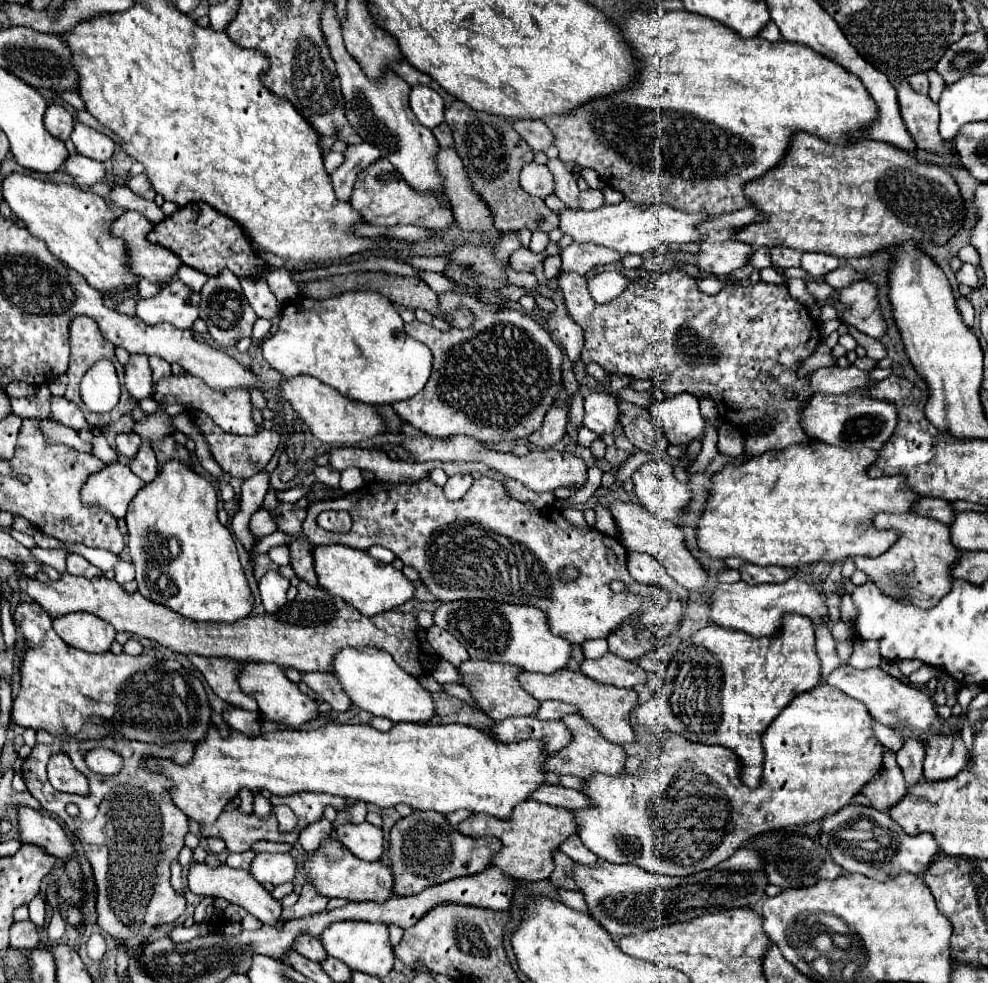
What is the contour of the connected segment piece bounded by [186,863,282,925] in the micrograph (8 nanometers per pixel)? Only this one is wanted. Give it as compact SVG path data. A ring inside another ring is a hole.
M190 863L188 875L186 875L186 883L188 883L188 889L194 895L212 897L212 899L222 897L222 899L226 899L230 903L236 903L236 905L244 907L250 915L254 915L258 921L262 921L266 925L276 925L280 921L282 907L280 907L278 899L274 899L258 881L254 881L254 877L248 871L232 869L226 863L222 863L218 867L210 867L206 863Z

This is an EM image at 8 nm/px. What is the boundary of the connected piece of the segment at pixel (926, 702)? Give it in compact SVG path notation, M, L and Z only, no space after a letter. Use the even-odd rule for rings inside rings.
M840 665L836 671L832 671L828 675L826 683L836 687L836 689L840 689L848 697L852 697L856 701L862 701L868 707L870 717L876 719L878 723L886 725L886 727L892 727L892 725L896 727L898 723L910 723L916 733L922 733L922 737L930 729L946 731L938 723L934 703L932 703L932 699L926 693L922 693L922 691L918 691L914 687L904 685L902 681L898 681L898 679L890 677L888 673L884 673L882 669L864 669L864 671L860 671L860 669L854 669L850 665Z

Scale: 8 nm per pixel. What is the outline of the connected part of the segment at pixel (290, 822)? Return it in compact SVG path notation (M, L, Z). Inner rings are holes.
M276 805L274 807L274 815L276 815L276 819L278 819L278 825L280 825L280 829L284 831L284 829L294 829L294 825L296 825L296 817L294 817L294 813L292 813L292 809L286 809L284 805Z

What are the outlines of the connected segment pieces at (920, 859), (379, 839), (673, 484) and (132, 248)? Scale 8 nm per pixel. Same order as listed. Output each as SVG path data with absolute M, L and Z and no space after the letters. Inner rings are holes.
M900 831L900 843L896 851L892 853L890 861L884 863L866 863L850 857L834 857L834 861L846 871L846 873L862 873L872 879L890 879L896 877L898 873L924 873L928 863L932 861L934 855L940 853L940 847L936 845L934 837L930 833L920 833L920 835L906 835Z
M346 823L336 827L336 837L342 841L356 857L366 861L378 861L384 849L382 829L370 823Z
M654 459L644 463L632 473L632 481L634 493L650 513L676 525L682 523L680 509L690 501L692 491L674 479L672 467L666 461Z
M124 211L120 217L114 219L114 223L110 225L110 235L116 239L122 239L126 245L126 267L130 273L134 273L136 277L144 277L152 283L164 283L166 279L174 277L178 265L182 263L172 251L168 251L162 245L154 245L150 241L146 241L148 231L154 227L154 223L146 221L146 217L142 217L136 211Z

